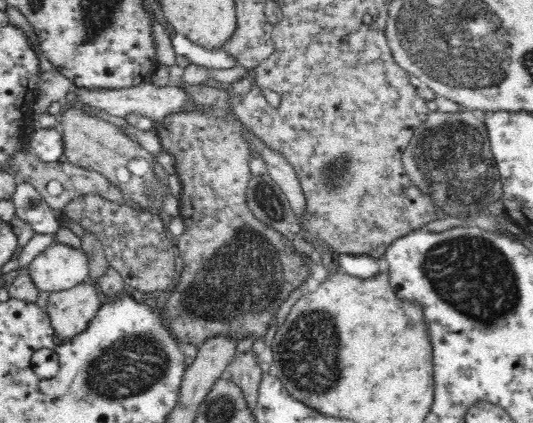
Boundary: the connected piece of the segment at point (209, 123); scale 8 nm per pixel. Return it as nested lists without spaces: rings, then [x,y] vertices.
[[[181,82],[179,89],[187,95],[188,100],[191,101],[191,105],[187,105],[187,108],[176,109],[172,113],[169,113],[166,117],[157,121],[155,126],[162,147],[176,158],[176,174],[182,187],[179,197],[180,217],[183,218],[183,222],[185,223],[183,234],[176,238],[180,257],[184,264],[181,272],[181,280],[176,284],[174,291],[163,298],[162,305],[165,307],[169,325],[174,329],[175,336],[178,337],[179,342],[191,343],[198,346],[198,344],[202,343],[207,337],[212,337],[217,333],[231,334],[237,340],[249,338],[249,336],[254,339],[263,338],[271,326],[273,316],[275,316],[280,306],[285,302],[289,294],[291,294],[293,290],[297,290],[297,288],[303,284],[303,280],[309,276],[309,268],[307,267],[309,260],[295,249],[293,242],[289,238],[285,238],[275,229],[257,220],[246,207],[246,188],[249,179],[253,176],[249,164],[251,164],[251,161],[255,158],[255,156],[253,156],[253,154],[255,154],[255,148],[254,144],[250,142],[250,136],[247,136],[247,127],[232,111],[232,104],[230,103],[232,93],[230,89],[215,82],[204,82],[201,84]]]

